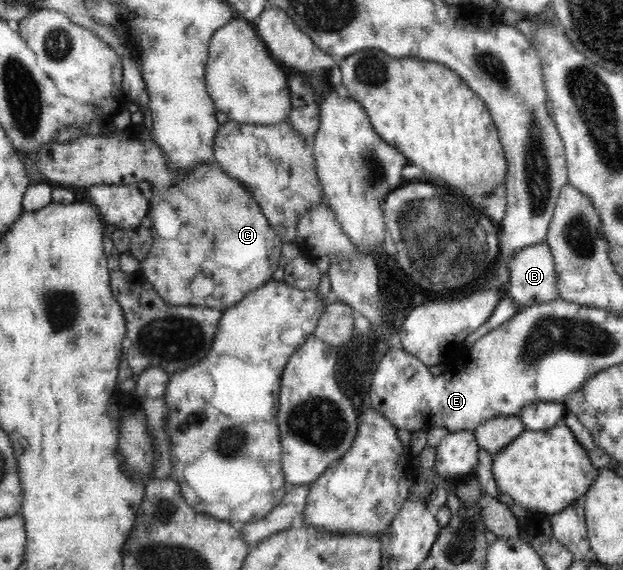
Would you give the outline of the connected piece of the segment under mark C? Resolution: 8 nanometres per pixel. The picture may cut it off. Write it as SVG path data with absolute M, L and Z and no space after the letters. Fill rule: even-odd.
M137 126L137 128L135 128L135 134L133 135L127 133L126 131L118 130L112 135L97 135L94 133L91 134L90 132L86 135L77 137L76 140L63 143L53 139L51 142L43 143L32 158L36 160L36 169L38 172L44 176L46 182L50 182L51 184L55 183L55 185L73 185L78 187L93 187L98 185L127 186L141 181L147 181L151 184L151 188L153 189L153 198L151 198L151 200L168 201L168 203L173 206L175 209L175 214L177 214L182 224L180 233L174 239L163 239L161 236L157 236L155 231L153 231L154 241L151 250L149 251L149 254L142 261L140 261L139 269L139 272L141 272L148 282L154 286L154 289L166 303L172 304L173 306L201 305L202 307L213 307L213 309L223 311L226 308L232 307L238 300L241 300L242 296L249 294L249 292L253 289L259 288L262 284L265 284L265 282L272 278L273 273L277 270L278 260L280 259L282 253L281 246L283 242L275 232L275 229L269 224L269 219L261 210L259 203L251 197L251 194L240 184L240 182L237 179L230 177L221 167L217 167L217 165L213 163L199 163L198 165L195 165L190 172L189 169L175 169L173 167L169 167L167 156L165 156L165 153L161 151L161 147L153 141L153 135L151 135L151 132L149 132L145 126ZM199 272L204 272L205 275L213 279L215 284L213 294L203 299L193 296L193 293L191 293L191 288L189 287L190 282L193 278L195 278L196 274L199 274Z

